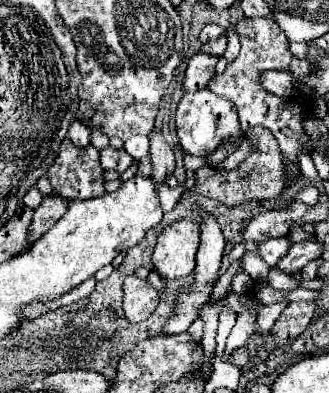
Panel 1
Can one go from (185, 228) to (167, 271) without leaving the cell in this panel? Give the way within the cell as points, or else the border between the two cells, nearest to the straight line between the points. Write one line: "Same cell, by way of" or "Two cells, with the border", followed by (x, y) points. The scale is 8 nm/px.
Same cell, by way of (180, 238)

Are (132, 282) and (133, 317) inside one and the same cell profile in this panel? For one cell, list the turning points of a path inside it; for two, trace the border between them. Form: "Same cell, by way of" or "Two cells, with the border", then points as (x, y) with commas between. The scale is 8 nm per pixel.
Same cell, by way of (135, 300)

